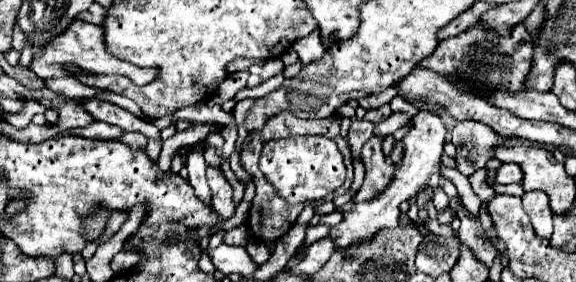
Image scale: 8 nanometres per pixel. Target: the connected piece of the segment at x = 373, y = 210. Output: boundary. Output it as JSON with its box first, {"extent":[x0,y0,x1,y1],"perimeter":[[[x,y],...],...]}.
{"extent":[328,111,458,249],"perimeter":[[[420,111],[412,121],[414,121],[414,127],[402,139],[402,143],[406,147],[404,159],[400,161],[400,165],[394,167],[394,175],[392,175],[390,185],[384,191],[380,191],[372,201],[356,203],[354,209],[344,213],[342,223],[338,223],[330,229],[328,239],[332,239],[336,249],[346,249],[350,245],[366,243],[366,241],[372,241],[380,231],[396,229],[398,217],[400,217],[400,203],[406,201],[406,199],[416,197],[426,187],[442,187],[444,193],[450,199],[458,197],[456,187],[452,185],[452,181],[442,177],[442,173],[440,173],[440,157],[444,153],[442,147],[444,147],[444,141],[446,141],[446,127],[442,125],[440,117],[430,113],[430,111]]]}

